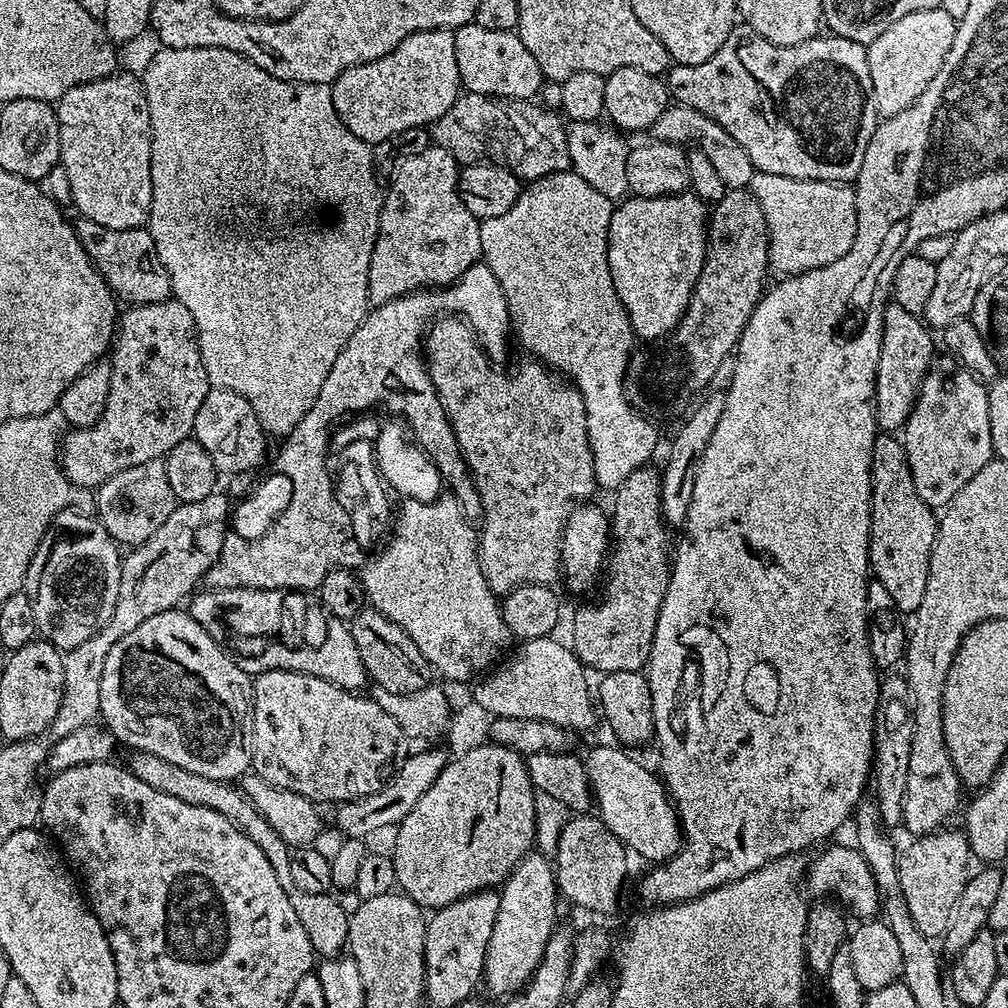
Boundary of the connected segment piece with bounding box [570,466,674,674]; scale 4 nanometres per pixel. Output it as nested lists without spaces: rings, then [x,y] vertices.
[[[645,466],[634,470],[634,474],[630,474],[630,478],[626,478],[626,482],[620,488],[615,489],[614,496],[616,501],[612,504],[612,512],[610,508],[610,559],[606,564],[606,579],[603,581],[604,597],[597,604],[588,604],[585,608],[580,608],[572,616],[572,640],[570,639],[570,647],[576,653],[576,657],[580,659],[580,663],[585,669],[596,671],[596,674],[606,672],[617,672],[618,670],[634,670],[641,671],[647,665],[648,655],[652,649],[652,643],[656,637],[656,623],[658,622],[658,614],[662,602],[666,598],[666,590],[670,582],[670,574],[672,573],[672,557],[673,549],[668,548],[668,532],[669,525],[664,523],[664,515],[662,514],[662,498],[660,497],[660,472],[652,469],[652,466]]]

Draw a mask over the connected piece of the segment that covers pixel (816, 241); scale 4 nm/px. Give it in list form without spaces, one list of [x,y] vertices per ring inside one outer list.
[[[753,171],[750,191],[758,198],[768,227],[768,262],[784,276],[838,262],[856,237],[856,194],[847,183],[782,178]]]

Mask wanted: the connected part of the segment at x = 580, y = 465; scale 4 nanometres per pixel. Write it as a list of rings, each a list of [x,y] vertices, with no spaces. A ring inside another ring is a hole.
[[[452,314],[437,319],[426,332],[426,363],[432,385],[482,498],[484,518],[478,528],[480,565],[490,590],[497,594],[513,592],[523,584],[552,586],[561,579],[560,542],[568,516],[598,488],[582,394],[541,361],[535,358],[525,361],[513,372],[503,372],[500,369],[503,367],[489,360],[481,350],[471,328]]]

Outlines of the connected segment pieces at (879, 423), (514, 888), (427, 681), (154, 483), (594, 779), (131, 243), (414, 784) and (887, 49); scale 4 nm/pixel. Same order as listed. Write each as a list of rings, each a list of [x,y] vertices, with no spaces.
[[[894,302],[884,306],[884,329],[882,330],[882,350],[878,354],[876,371],[876,427],[892,434],[903,429],[910,410],[916,404],[916,394],[928,369],[934,363],[932,356],[932,336],[923,319],[910,310],[902,310]]]
[[[539,850],[529,852],[516,864],[516,869],[504,881],[499,893],[498,914],[494,922],[494,934],[490,936],[490,946],[486,952],[482,984],[485,989],[488,987],[496,998],[507,998],[521,992],[528,985],[528,981],[532,979],[542,962],[542,956],[546,954],[546,942],[550,942],[553,932],[557,931],[558,889],[553,861],[547,860]]]
[[[366,606],[350,622],[354,646],[358,646],[358,654],[362,658],[362,666],[366,666],[369,681],[376,688],[390,691],[391,694],[412,695],[416,691],[431,685],[434,669],[428,659],[414,646],[414,638],[398,626],[398,622],[390,622],[377,608]]]
[[[163,459],[142,462],[139,466],[130,466],[130,470],[122,470],[122,474],[114,474],[114,478],[95,489],[94,496],[95,515],[120,546],[135,546],[146,542],[146,538],[150,538],[150,534],[154,534],[154,530],[158,530],[158,526],[170,518],[178,503],[166,479]]]
[[[600,744],[586,756],[588,780],[592,784],[600,821],[624,843],[625,848],[635,855],[637,852],[642,859],[656,860],[652,862],[669,860],[679,854],[685,841],[675,803],[655,771],[652,773],[642,761],[635,760],[628,753],[631,751],[612,744]]]
[[[83,218],[77,219],[74,227],[88,260],[102,274],[112,295],[125,305],[153,304],[172,296],[170,274],[166,274],[166,266],[162,266],[162,258],[158,258],[158,246],[154,246],[147,227],[110,230],[110,226],[98,226],[98,222]]]
[[[428,748],[425,752],[416,752],[412,757],[405,759],[399,765],[398,771],[388,785],[380,792],[370,794],[361,800],[350,800],[339,805],[336,812],[336,824],[340,827],[340,836],[350,840],[364,840],[372,836],[375,832],[380,832],[383,828],[391,829],[393,826],[401,824],[414,810],[414,805],[418,803],[418,798],[434,786],[438,774],[442,774],[446,763],[446,755],[440,748]]]
[[[941,8],[918,10],[914,14],[906,14],[906,18],[898,18],[894,26],[882,30],[878,38],[868,43],[870,82],[874,82],[877,117],[902,114],[902,110],[906,110],[906,106],[914,103],[922,90],[934,82],[934,74],[942,70],[942,62],[946,62],[946,54],[950,54],[950,46],[954,46],[957,23]]]

